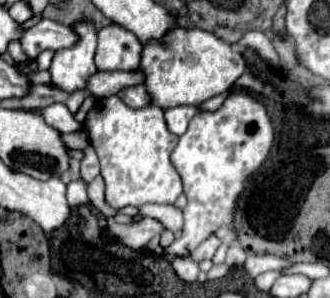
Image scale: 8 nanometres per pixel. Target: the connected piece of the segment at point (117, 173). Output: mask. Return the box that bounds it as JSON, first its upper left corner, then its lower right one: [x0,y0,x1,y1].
[84,95,182,209]

